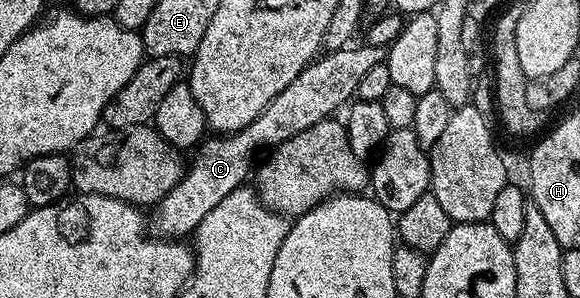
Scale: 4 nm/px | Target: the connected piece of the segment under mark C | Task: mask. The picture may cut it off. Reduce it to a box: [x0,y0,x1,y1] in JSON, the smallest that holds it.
[149,45,387,240]

